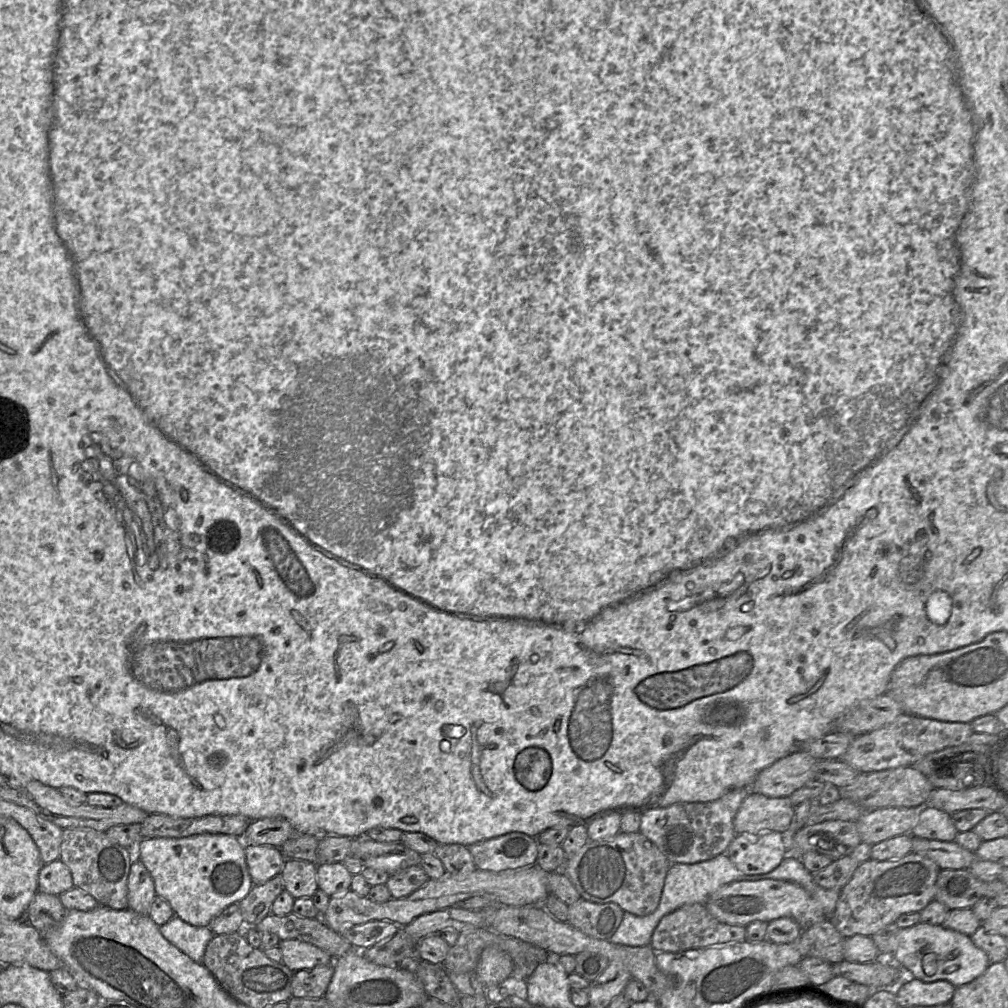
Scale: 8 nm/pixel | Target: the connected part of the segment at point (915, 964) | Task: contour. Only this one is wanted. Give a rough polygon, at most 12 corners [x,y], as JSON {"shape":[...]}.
{"shape":[[922,922],[900,929],[903,978],[955,988],[990,965],[969,936]]}

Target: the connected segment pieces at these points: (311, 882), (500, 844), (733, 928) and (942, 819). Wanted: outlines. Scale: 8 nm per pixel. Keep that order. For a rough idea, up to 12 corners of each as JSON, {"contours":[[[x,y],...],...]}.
{"contours":[[[286,860],[283,890],[294,899],[318,890],[316,864]],[[511,832],[467,846],[480,870],[534,865],[536,838]],[[705,904],[662,917],[655,952],[746,941],[746,927],[720,922]],[[920,809],[913,837],[949,842],[957,833],[951,814]]]}

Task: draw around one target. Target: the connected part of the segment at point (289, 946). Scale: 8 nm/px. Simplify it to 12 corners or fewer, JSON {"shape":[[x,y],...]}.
{"shape":[[279,942],[282,963],[291,971],[333,961],[310,943]]}

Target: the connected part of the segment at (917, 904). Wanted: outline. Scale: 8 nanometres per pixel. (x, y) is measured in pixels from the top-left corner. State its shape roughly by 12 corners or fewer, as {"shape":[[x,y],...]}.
{"shape":[[915,852],[869,859],[830,921],[872,936],[935,898],[941,868]]}

